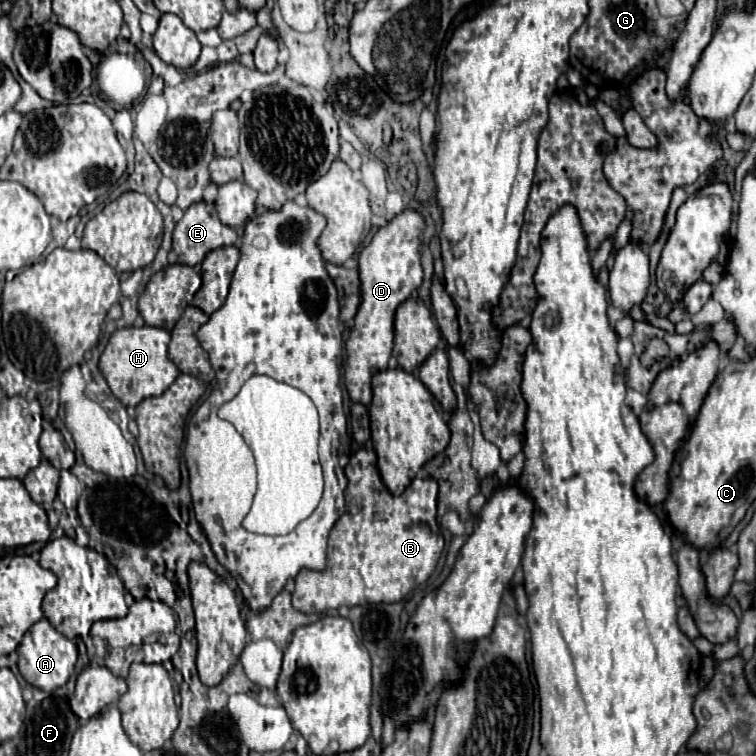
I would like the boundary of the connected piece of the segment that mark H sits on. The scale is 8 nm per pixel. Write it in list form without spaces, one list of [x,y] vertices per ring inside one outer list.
[[[124,327],[112,333],[102,357],[100,371],[110,387],[110,391],[128,407],[136,407],[146,397],[162,395],[174,379],[180,375],[178,367],[168,357],[170,333],[162,327]]]

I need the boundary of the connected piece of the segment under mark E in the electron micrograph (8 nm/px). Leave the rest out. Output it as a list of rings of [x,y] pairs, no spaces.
[[[200,201],[200,203],[194,203],[190,205],[186,211],[184,211],[184,217],[176,223],[176,229],[174,229],[174,235],[172,235],[172,249],[176,251],[178,255],[178,261],[184,263],[184,265],[198,265],[202,263],[202,259],[218,249],[218,247],[226,247],[226,245],[234,245],[238,239],[238,233],[224,225],[220,219],[218,219],[218,213],[216,213],[216,207],[212,203],[206,203],[206,201]]]

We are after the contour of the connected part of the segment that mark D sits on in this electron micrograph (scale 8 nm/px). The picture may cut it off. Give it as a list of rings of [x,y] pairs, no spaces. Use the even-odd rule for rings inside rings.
[[[406,209],[396,215],[388,225],[380,227],[372,243],[358,254],[360,271],[360,307],[354,317],[354,329],[346,343],[348,365],[344,371],[344,383],[354,403],[368,405],[372,401],[370,381],[372,375],[388,365],[394,341],[394,311],[410,297],[410,293],[422,283],[420,267],[420,229],[424,219],[420,213]]]

